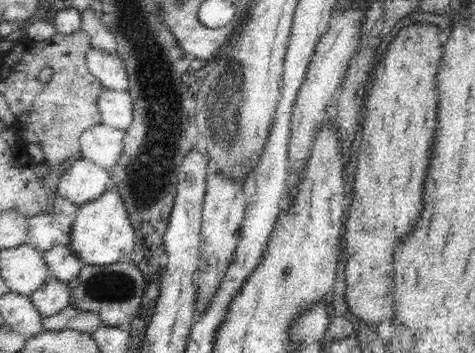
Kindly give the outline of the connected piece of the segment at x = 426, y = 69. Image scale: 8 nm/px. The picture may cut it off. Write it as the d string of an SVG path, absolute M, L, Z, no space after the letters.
M425 23L410 24L403 27L387 46L383 60L375 68L373 88L365 102L365 110L361 121L362 138L355 181L353 182L353 198L350 202L349 215L343 226L345 237L345 298L349 312L361 322L369 326L392 319L394 316L394 260L395 248L399 239L413 231L419 222L419 214L423 210L423 182L429 169L429 160L433 152L433 138L436 136L438 124L437 70L443 54L443 42L439 38L439 30L435 25Z

